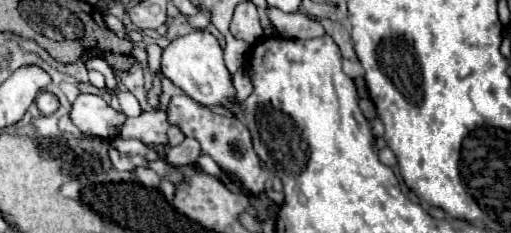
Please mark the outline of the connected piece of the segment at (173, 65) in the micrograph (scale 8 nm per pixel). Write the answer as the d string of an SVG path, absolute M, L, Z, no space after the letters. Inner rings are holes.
M194 30L192 34L172 40L162 52L160 70L174 86L182 88L192 100L206 104L206 106L210 106L210 104L230 106L228 102L234 96L234 88L230 82L230 74L224 66L222 46L210 30Z

